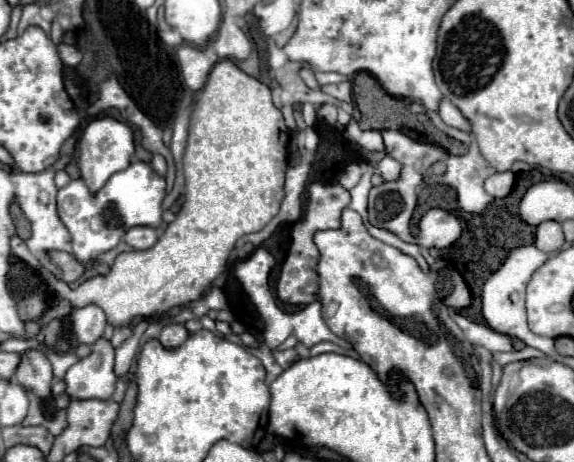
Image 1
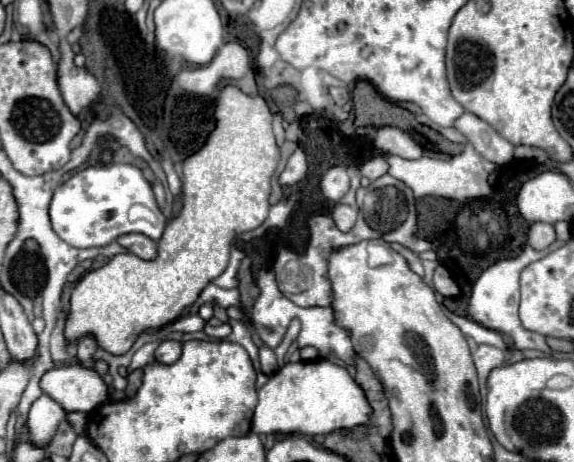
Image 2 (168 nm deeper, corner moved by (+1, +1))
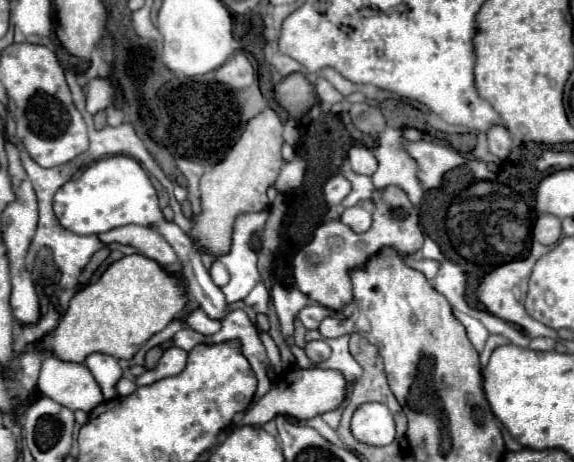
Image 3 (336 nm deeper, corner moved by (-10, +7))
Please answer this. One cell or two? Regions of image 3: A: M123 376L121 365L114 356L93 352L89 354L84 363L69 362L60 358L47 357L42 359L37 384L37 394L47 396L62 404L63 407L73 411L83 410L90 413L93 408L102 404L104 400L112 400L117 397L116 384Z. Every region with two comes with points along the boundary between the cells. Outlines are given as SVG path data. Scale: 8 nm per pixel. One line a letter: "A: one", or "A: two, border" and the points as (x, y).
A: two, border (84, 363), (98, 384), (105, 399)

